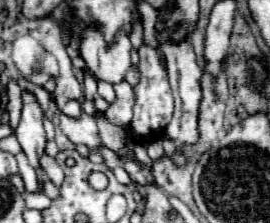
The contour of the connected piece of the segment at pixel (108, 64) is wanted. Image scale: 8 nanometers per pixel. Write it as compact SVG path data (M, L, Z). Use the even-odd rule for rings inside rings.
M89 26L81 34L81 48L79 48L87 68L99 78L109 84L123 82L131 64L131 42L127 34L117 34L117 42L109 46L103 34Z

